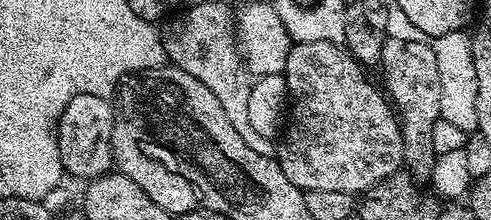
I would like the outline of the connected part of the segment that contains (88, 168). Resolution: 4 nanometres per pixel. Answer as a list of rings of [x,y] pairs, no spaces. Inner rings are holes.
[[[79,95],[66,105],[56,125],[56,140],[62,165],[69,176],[91,181],[113,170],[112,126],[115,120],[113,104],[102,95]]]

